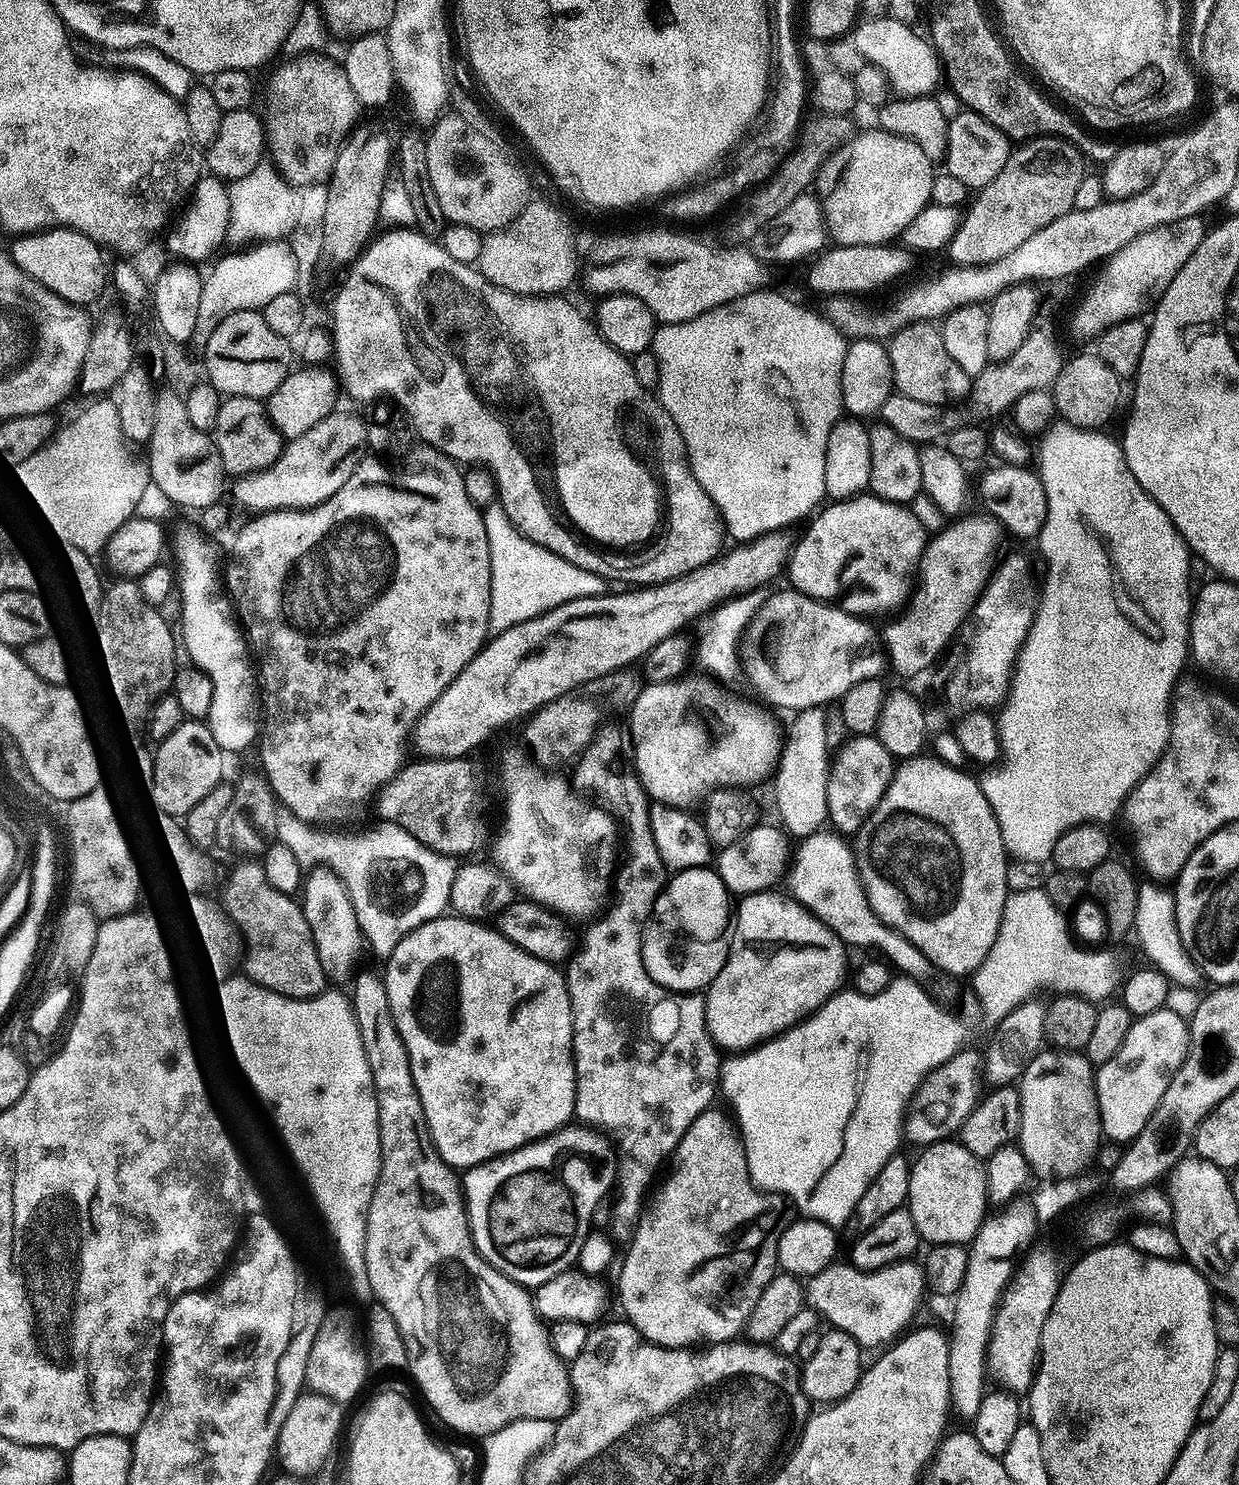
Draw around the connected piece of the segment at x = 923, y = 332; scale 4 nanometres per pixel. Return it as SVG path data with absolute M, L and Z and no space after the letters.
M921 322L906 326L887 341L886 347L895 391L906 398L915 398L918 402L951 405L967 397L972 385L971 379L964 373L962 366L958 366L958 362L950 358L946 342L942 342L942 334L935 323Z

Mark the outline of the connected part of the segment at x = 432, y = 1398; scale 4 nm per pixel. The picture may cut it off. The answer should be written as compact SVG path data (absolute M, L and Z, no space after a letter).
M372 972L359 976L354 980L356 992L365 996L365 1006L376 1015L376 1025L372 1028L376 1035L374 1075L380 1102L381 1139L387 1145L372 1205L368 1208L368 1237L364 1247L372 1296L394 1314L394 1322L398 1322L401 1332L417 1348L410 1373L425 1400L446 1425L464 1436L486 1438L515 1420L559 1422L574 1403L574 1380L569 1365L556 1352L553 1333L536 1311L533 1293L503 1267L495 1268L476 1249L477 1237L470 1223L461 1177L457 1169L442 1159L428 1130L408 1048L388 1013L390 999L384 993L383 979Z

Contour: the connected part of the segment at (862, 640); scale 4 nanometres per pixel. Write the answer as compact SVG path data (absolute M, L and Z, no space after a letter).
M786 588L763 599L749 621L737 648L739 667L758 692L757 697L771 707L797 712L809 707L823 707L839 701L857 682L883 677L888 668L887 651L879 631L867 619L845 612L839 605L816 600L793 588Z

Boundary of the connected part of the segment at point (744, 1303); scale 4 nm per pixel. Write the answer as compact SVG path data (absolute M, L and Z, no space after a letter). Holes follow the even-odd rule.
M713 1106L707 1108L702 1114L698 1114L698 1118L694 1118L694 1122L690 1122L690 1130L686 1130L686 1134L680 1140L678 1149L679 1155L684 1155L677 1162L676 1168L669 1167L667 1169L668 1177L664 1181L659 1181L658 1187L651 1193L650 1199L647 1201L646 1207L643 1209L642 1215L630 1237L632 1245L628 1248L628 1253L624 1256L624 1265L620 1268L620 1304L627 1316L627 1321L640 1331L646 1340L654 1344L662 1345L665 1348L684 1348L693 1347L695 1344L709 1343L729 1343L733 1341L739 1331L745 1329L748 1318L754 1310L754 1306L758 1304L758 1299L762 1296L762 1290L766 1290L766 1286L772 1281L773 1276L777 1275L778 1265L776 1263L776 1255L778 1254L778 1232L768 1234L766 1238L762 1238L762 1222L768 1216L794 1216L794 1208L780 1208L780 1196L774 1210L772 1210L772 1192L766 1192L753 1184L750 1174L748 1173L748 1163L746 1162L746 1150L744 1149L744 1141L740 1138L739 1127L734 1123L733 1117L727 1111L719 1112L719 1107ZM698 1232L710 1232L712 1236L696 1236ZM718 1242L722 1244L722 1254L738 1254L738 1256L710 1256L704 1258L702 1262L696 1264L696 1252L716 1252L718 1250ZM720 1268L748 1268L748 1270L734 1270L734 1272L720 1272ZM744 1280L742 1286L736 1288L736 1282Z

